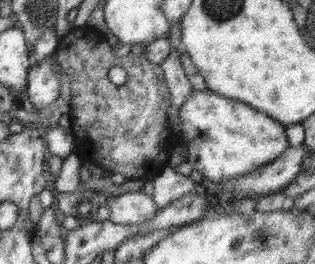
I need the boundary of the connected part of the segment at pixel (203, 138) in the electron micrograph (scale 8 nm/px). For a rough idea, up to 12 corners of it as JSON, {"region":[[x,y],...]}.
{"region":[[193,90],[178,144],[204,178],[243,176],[290,146],[286,126]]}

